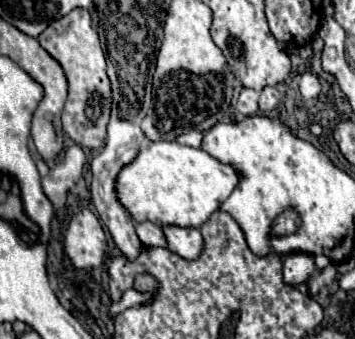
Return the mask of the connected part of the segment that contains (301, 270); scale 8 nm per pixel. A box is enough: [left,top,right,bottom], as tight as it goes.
[283,253,315,285]

